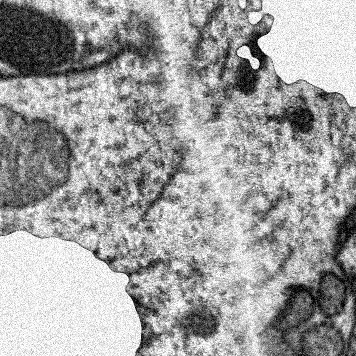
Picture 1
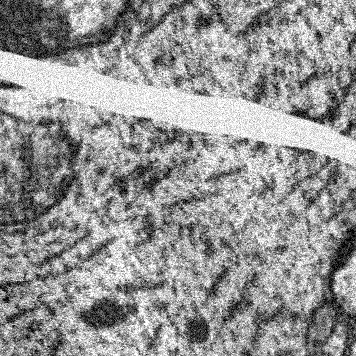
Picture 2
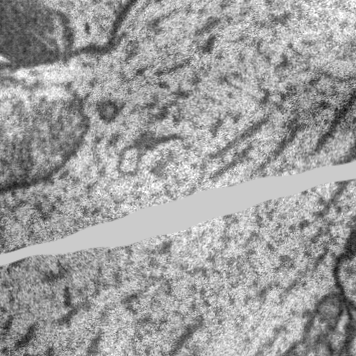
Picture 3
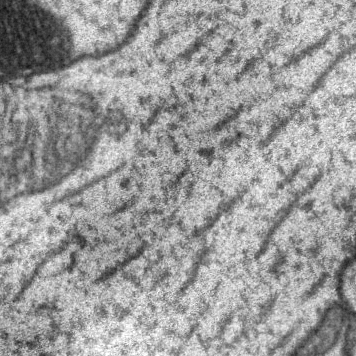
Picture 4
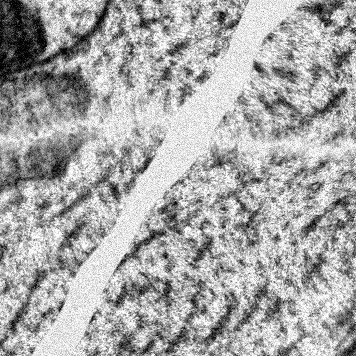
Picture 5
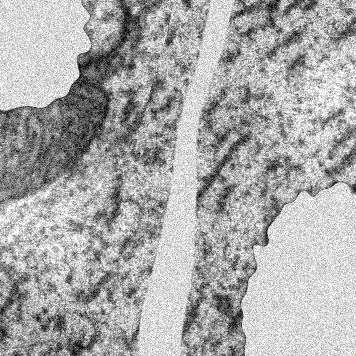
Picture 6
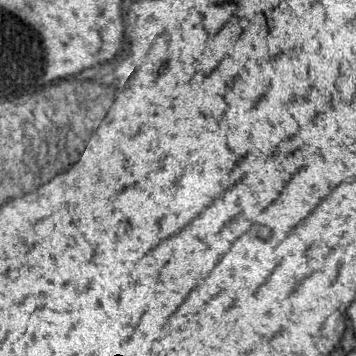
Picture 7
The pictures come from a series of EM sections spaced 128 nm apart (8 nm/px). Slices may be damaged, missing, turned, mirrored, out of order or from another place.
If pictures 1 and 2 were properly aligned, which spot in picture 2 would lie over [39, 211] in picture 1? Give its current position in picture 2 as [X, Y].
[30, 228]

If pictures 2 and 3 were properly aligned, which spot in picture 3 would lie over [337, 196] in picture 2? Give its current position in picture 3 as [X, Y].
[341, 189]

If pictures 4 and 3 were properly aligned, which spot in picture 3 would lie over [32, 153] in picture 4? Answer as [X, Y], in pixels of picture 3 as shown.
[32, 146]

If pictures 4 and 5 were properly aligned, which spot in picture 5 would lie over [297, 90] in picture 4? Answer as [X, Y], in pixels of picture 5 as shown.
[331, 116]

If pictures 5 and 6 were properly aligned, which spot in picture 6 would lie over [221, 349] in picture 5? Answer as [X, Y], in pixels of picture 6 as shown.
[211, 331]

